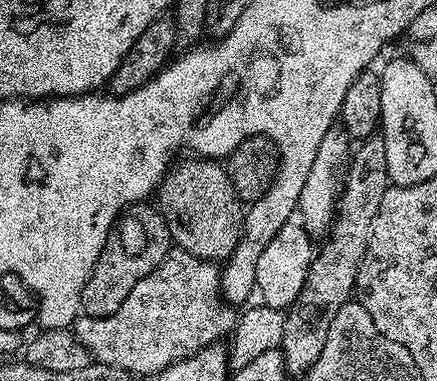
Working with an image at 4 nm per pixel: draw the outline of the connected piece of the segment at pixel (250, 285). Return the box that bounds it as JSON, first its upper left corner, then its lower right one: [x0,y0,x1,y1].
[221,190,299,306]

